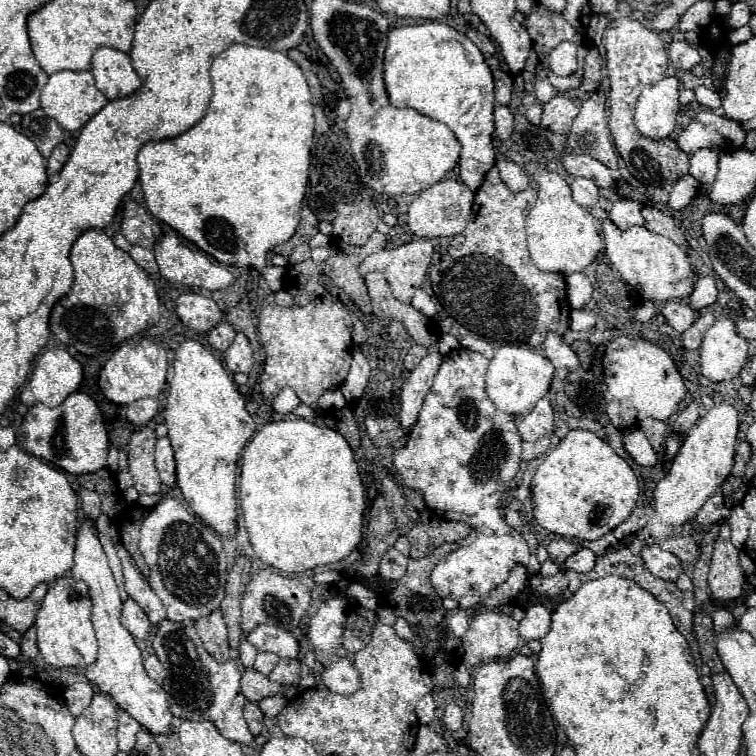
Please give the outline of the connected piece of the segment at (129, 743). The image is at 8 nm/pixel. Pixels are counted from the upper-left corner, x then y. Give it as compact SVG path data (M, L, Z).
M119 712L119 728L117 728L117 746L121 752L129 752L135 746L135 736L139 732L139 724L125 712Z

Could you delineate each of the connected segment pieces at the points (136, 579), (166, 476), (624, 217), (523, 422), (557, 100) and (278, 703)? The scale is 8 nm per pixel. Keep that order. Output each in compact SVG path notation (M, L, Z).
M119 546L119 558L123 562L123 572L125 572L125 578L123 578L125 592L145 610L145 614L151 620L151 624L159 624L165 618L163 602L151 590L151 586L147 584L147 580L141 576L141 572L137 570L135 560L121 546Z
M167 438L157 440L153 458L155 458L155 466L159 470L163 484L169 488L175 488L177 486L177 460L175 460L175 454L173 454Z
M617 200L609 210L609 220L621 230L627 230L631 226L643 226L645 221L639 214L641 206L635 200Z
M547 394L539 398L537 406L529 414L517 416L517 428L521 438L529 442L535 442L537 438L553 432L553 408Z
M555 94L549 102L543 104L543 126L555 132L567 134L575 116L579 114L579 102L567 98L565 94Z
M281 694L267 696L267 698L263 698L263 700L259 702L259 708L261 708L263 714L269 716L269 718L273 718L273 716L283 708L283 706L285 706L285 698L283 698Z

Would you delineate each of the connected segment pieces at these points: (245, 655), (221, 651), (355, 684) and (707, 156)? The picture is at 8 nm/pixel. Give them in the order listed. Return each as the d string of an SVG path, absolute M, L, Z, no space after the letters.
M243 640L239 644L239 658L241 658L243 666L253 666L255 664L255 656L257 656L257 650L253 648L253 644L249 644L247 640Z
M219 610L211 612L209 616L201 616L197 620L197 632L207 646L207 650L217 658L217 660L229 660L231 646L227 638L227 624L225 618Z
M345 656L327 664L321 672L321 680L323 680L325 688L329 688L337 694L343 694L343 696L355 694L361 686L361 674L359 674L357 666L351 660L347 660Z
M697 150L695 154L691 154L691 170L689 174L703 182L703 184L711 184L715 180L715 172L717 172L717 150Z

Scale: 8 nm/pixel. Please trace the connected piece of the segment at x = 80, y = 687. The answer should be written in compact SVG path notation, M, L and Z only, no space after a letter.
M75 682L65 690L65 700L67 706L71 710L73 716L77 716L83 708L87 708L87 704L91 702L93 696L93 688L89 682Z

